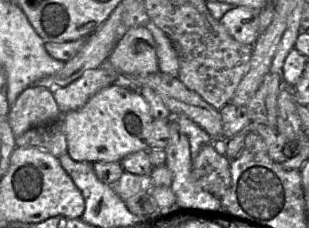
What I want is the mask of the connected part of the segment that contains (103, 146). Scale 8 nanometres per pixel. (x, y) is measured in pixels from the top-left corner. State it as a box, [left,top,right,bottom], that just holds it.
[62,86,153,162]

